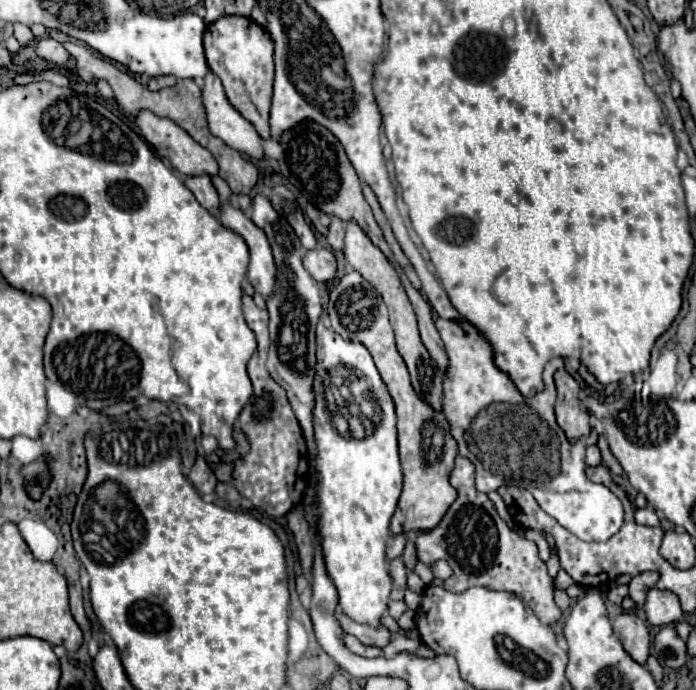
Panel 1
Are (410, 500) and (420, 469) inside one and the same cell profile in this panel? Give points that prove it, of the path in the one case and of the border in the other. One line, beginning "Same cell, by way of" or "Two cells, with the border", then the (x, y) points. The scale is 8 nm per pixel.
Same cell, by way of (417, 485)

